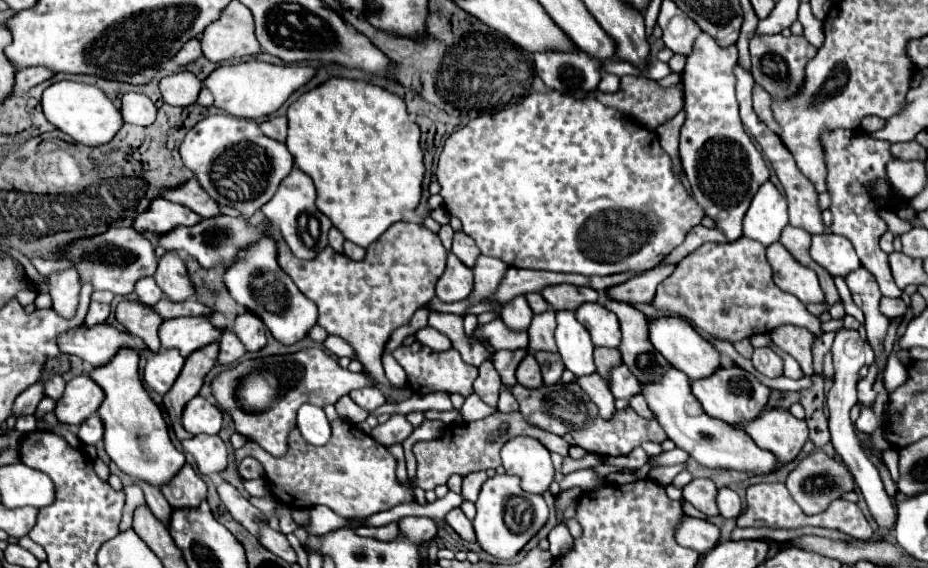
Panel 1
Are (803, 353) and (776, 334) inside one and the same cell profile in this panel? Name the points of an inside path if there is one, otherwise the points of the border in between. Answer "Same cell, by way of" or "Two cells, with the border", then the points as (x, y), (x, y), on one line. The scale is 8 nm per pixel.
Same cell, by way of (790, 340)

